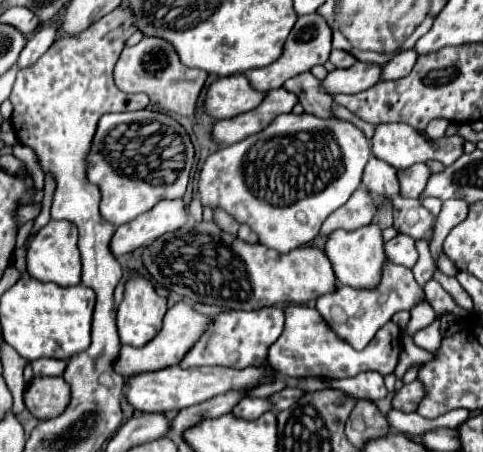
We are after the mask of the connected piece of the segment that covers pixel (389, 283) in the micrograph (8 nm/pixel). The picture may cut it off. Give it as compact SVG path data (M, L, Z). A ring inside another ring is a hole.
M386 259L382 267L382 279L378 287L374 289L354 289L346 285L336 285L336 289L328 295L322 295L322 299L316 301L316 309L324 317L324 321L334 329L336 335L340 335L344 341L348 341L354 349L364 349L376 331L392 319L398 311L410 311L420 301L424 301L424 291L416 283L412 269L398 267Z

